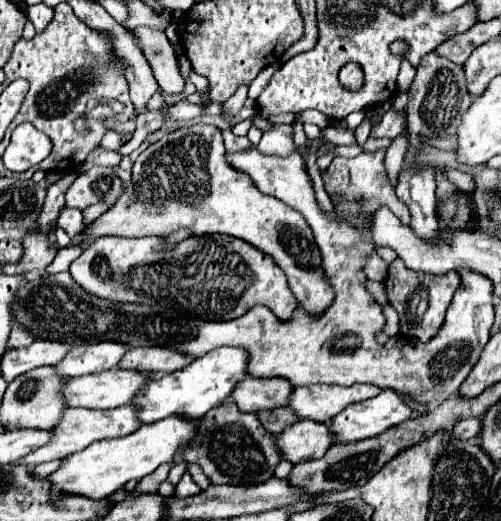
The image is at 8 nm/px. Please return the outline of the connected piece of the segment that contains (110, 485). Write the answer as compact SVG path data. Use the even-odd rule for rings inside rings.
M170 416L156 424L144 424L128 436L96 442L86 450L64 458L60 468L48 476L48 482L52 484L50 500L54 502L60 496L86 496L90 500L102 500L120 490L126 482L152 474L164 462L180 462L182 448L188 440L192 440L192 436L196 436L196 428L198 422L188 424L188 420L180 420L180 416Z

